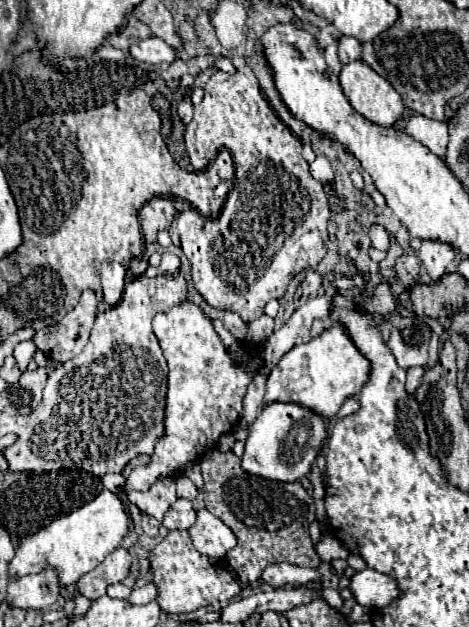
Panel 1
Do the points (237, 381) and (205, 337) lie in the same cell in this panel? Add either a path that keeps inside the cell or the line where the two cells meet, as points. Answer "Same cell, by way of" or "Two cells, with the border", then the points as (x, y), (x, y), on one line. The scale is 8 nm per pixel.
Same cell, by way of (229, 373), (220, 347)

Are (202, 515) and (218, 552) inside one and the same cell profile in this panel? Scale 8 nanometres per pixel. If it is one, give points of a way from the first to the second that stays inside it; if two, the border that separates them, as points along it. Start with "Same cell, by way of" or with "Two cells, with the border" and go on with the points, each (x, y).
Same cell, by way of (216, 545)

